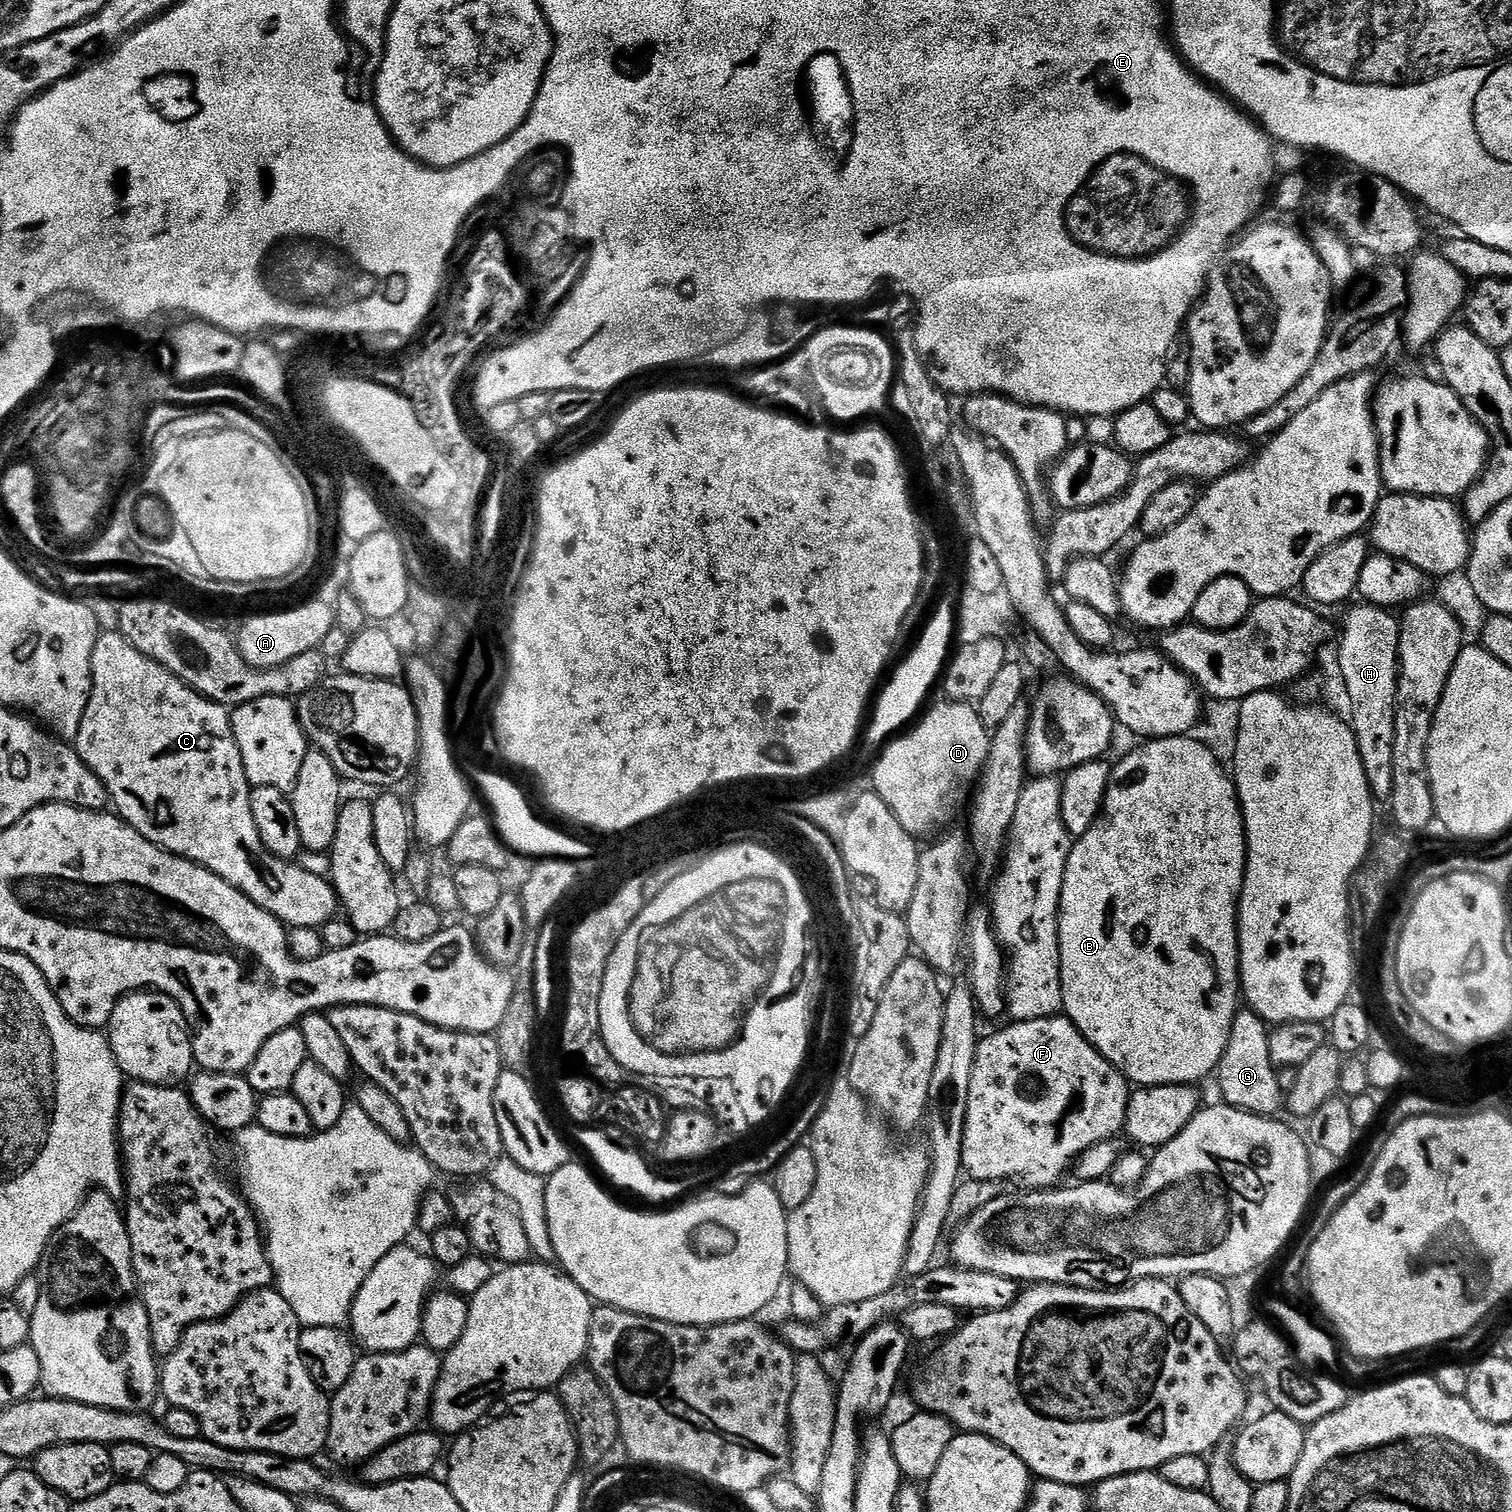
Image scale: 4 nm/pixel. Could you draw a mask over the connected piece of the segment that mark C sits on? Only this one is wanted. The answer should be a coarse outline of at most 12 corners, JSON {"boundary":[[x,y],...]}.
{"boundary":[[99,633],[74,741],[115,815],[289,929],[336,889],[275,856],[229,709]]}

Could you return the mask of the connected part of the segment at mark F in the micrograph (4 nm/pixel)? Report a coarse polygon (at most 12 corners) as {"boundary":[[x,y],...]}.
{"boundary":[[1063,1014],[976,1048],[964,1172],[1054,1188],[1130,1081]]}

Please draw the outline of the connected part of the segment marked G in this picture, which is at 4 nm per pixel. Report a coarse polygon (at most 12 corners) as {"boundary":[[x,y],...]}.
{"boundary":[[1239,1009],[1220,1060],[1223,1103],[1281,1115],[1270,1025]]}

